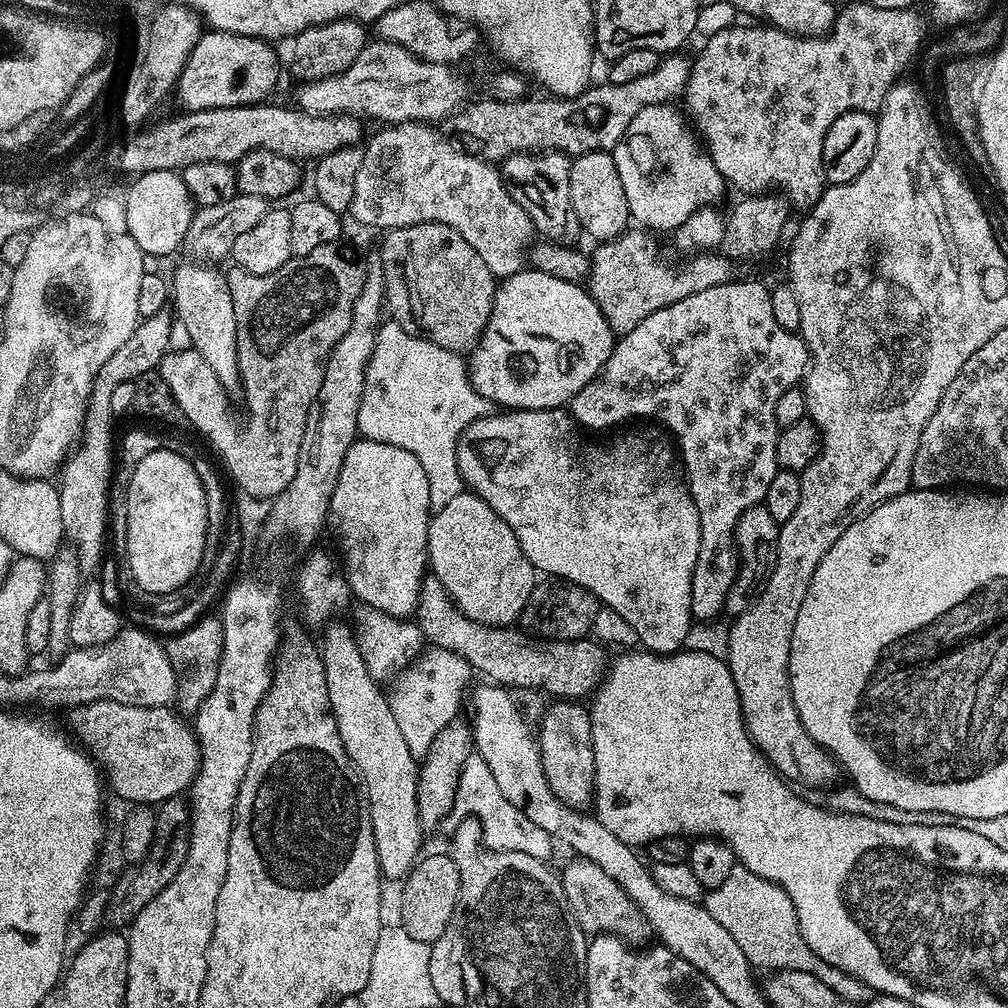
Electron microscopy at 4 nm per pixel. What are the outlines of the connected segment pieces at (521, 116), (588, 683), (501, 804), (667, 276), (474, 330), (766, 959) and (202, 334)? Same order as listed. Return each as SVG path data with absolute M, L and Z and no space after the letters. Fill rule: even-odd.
M684 54L665 55L660 65L650 74L634 78L634 82L597 83L588 87L580 96L544 98L548 100L525 98L516 101L484 98L478 104L469 103L461 107L451 117L451 131L458 137L465 152L493 162L502 162L517 152L563 152L569 158L591 152L606 152L615 148L626 134L638 110L646 106L672 104L683 97L684 88L688 85L690 60L680 55Z
M428 574L424 577L424 584L420 588L420 605L416 608L414 613L415 619L418 621L420 626L420 633L423 634L425 641L431 647L441 648L447 652L453 652L458 654L465 660L468 664L472 665L473 669L477 673L480 672L484 675L484 678L487 678L493 684L499 684L509 690L517 690L516 688L541 688L544 692L549 692L552 695L552 698L567 698L574 701L579 701L580 696L585 696L585 698L591 697L595 693L596 689L600 687L600 682L604 678L604 673L608 671L608 666L610 663L610 656L607 656L605 645L597 642L592 638L585 638L582 640L545 640L543 638L536 639L532 638L532 641L528 641L526 637L523 636L520 632L515 632L517 629L512 626L505 626L502 628L492 628L489 624L479 624L474 622L470 618L466 618L466 614L462 614L462 610L458 610L458 606L453 600L446 594L446 590L442 586L442 582L438 582L438 578L434 575Z
M475 752L468 755L466 762L463 763L450 818L456 824L469 818L479 821L485 847L492 848L495 852L521 852L530 854L530 858L551 861L554 847L552 836L546 830L539 829L530 818L526 818L517 807L506 801L494 774L491 773L490 766Z
M629 230L612 240L597 243L596 249L591 249L592 265L586 287L617 337L630 334L630 330L634 330L638 322L650 318L654 310L674 306L674 302L682 302L682 298L698 294L698 290L730 284L734 279L733 261L719 251L702 252L672 265L660 253L660 244L655 239L659 240L651 231Z
M420 223L414 226L389 229L383 236L385 238L382 242L382 250L378 253L378 258L383 266L385 309L387 315L390 314L389 319L400 325L402 330L406 330L407 333L434 342L435 345L442 346L443 349L448 349L457 354L466 354L472 351L487 327L489 318L491 318L493 300L498 285L493 272L486 265L486 262L479 257L478 250L474 249L474 246L471 246L470 242L462 237L462 234L458 234L453 227L446 226L444 223Z
M737 862L722 886L705 893L702 903L707 912L733 935L734 942L741 947L742 954L751 962L753 969L762 968L765 972L798 970L800 973L814 974L839 997L860 1006L875 999L876 993L872 988L852 975L830 967L810 950L801 934L797 912L789 895L776 883L759 878L744 864Z
M191 262L192 264L180 264L176 268L176 273L170 276L170 304L174 309L175 319L181 320L187 327L190 334L191 348L195 352L200 352L202 358L206 358L206 363L210 370L214 370L214 378L218 378L220 387L225 390L240 388L240 367L238 366L238 330L236 329L236 319L234 318L234 298L230 298L230 286L227 275L223 271L219 272L219 267L208 262Z

